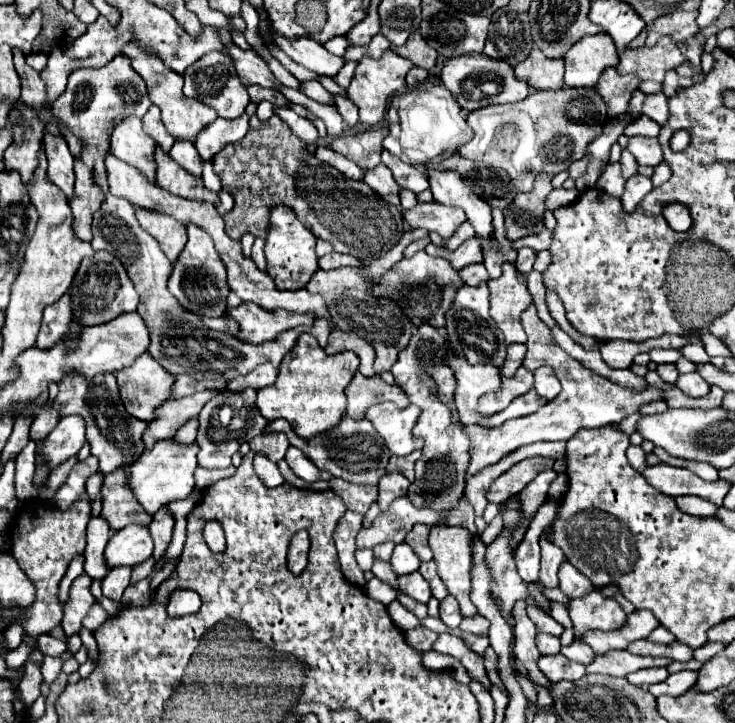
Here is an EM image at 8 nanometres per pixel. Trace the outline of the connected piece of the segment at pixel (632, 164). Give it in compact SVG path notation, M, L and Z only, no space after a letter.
M622 150L620 164L622 164L622 176L626 180L632 178L634 174L638 174L638 162L636 162L636 158L632 158L632 154L628 154L628 150Z

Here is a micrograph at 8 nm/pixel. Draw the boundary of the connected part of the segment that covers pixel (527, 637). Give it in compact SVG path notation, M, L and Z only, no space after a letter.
M516 602L516 606L512 608L512 618L514 618L514 656L526 666L530 678L542 686L550 686L550 682L546 680L544 674L540 674L536 662L540 658L540 652L536 648L536 626L534 622L528 618L526 614L526 604L524 602Z

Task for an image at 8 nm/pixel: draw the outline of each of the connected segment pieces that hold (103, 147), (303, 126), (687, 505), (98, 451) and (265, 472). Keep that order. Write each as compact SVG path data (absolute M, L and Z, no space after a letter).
M118 54L112 58L106 66L102 68L78 68L70 74L68 86L64 94L52 104L52 112L62 124L74 132L82 142L84 142L84 152L80 158L75 158L75 184L74 196L68 200L72 214L74 214L74 232L82 242L92 240L90 224L92 224L92 214L100 208L102 196L108 190L106 182L106 170L104 170L104 152L110 148L110 130L114 122L126 118L126 116L138 116L142 118L146 110L150 108L150 98L146 90L146 82L142 80L140 74L134 72L130 66L130 58Z
M276 106L274 114L280 120L284 120L290 126L290 130L294 130L294 134L300 136L300 140L304 140L306 144L312 144L318 140L319 134L318 130L314 128L314 124L310 120L306 120L306 118L300 118L292 108L278 108Z
M674 498L674 502L682 512L694 516L714 516L718 510L718 506L712 506L712 502L704 502L702 498Z
M68 374L60 382L60 392L54 400L54 406L60 414L80 414L86 420L86 438L90 444L90 454L98 458L100 470L104 474L114 472L122 464L132 464L142 454L142 432L146 428L146 422L126 414L118 398L114 374L98 374L92 380L86 380L78 374Z
M256 454L254 458L254 470L258 474L258 478L266 484L266 486L278 486L284 484L284 478L278 470L278 464L274 464L268 456L264 454Z

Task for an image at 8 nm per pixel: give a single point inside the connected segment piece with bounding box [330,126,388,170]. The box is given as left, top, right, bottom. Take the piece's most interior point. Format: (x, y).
(364, 148)

